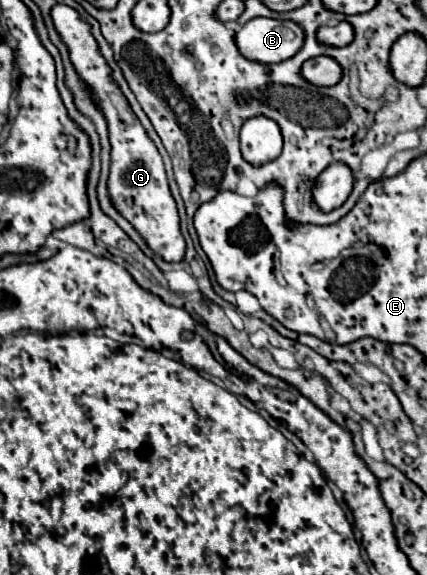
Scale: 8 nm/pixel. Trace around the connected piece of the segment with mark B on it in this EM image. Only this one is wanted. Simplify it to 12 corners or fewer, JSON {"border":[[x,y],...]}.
{"border":[[253,18],[235,34],[261,64],[293,58],[305,42],[293,20]]}

